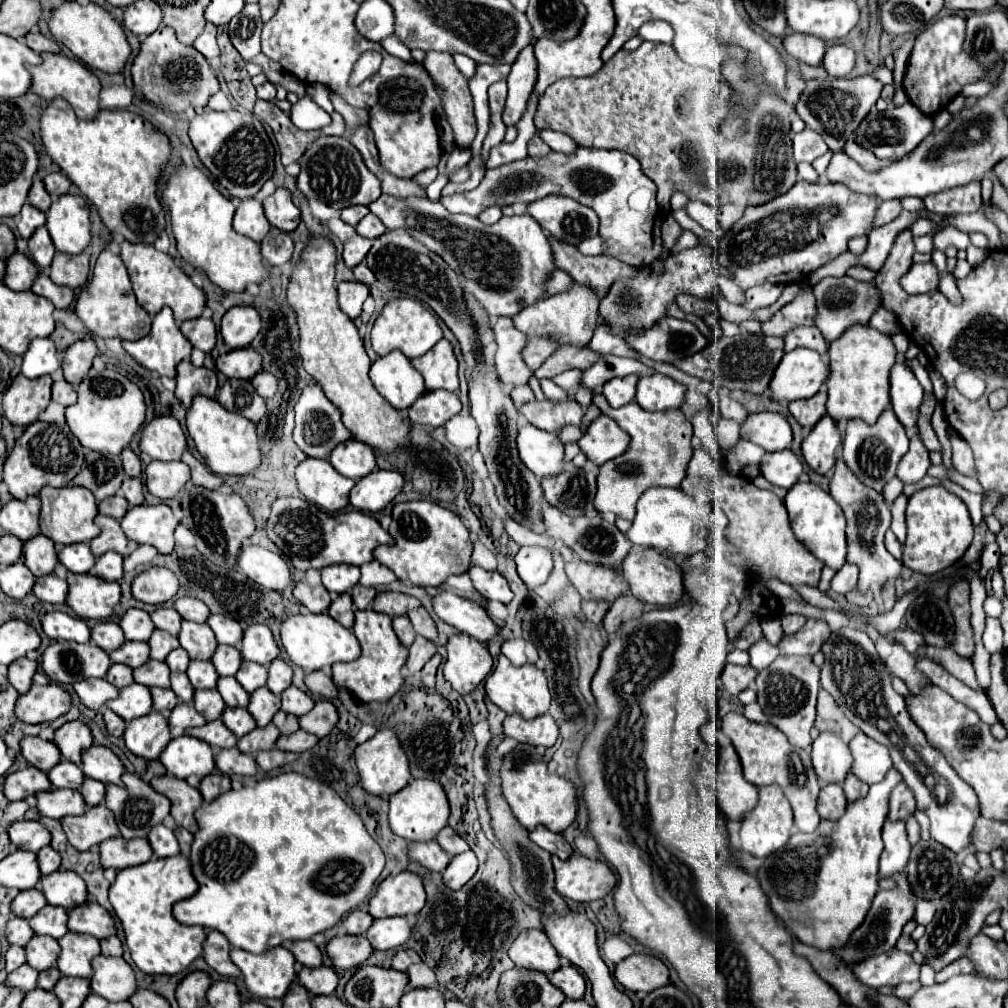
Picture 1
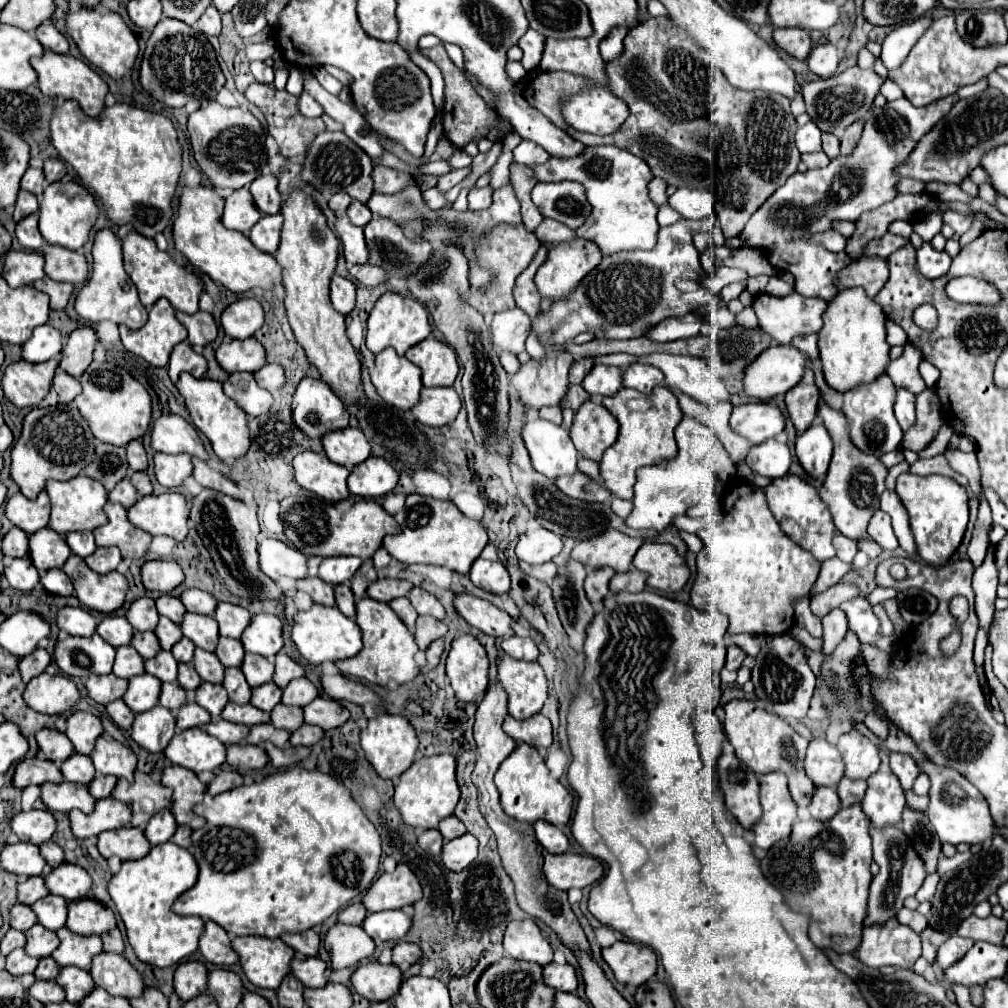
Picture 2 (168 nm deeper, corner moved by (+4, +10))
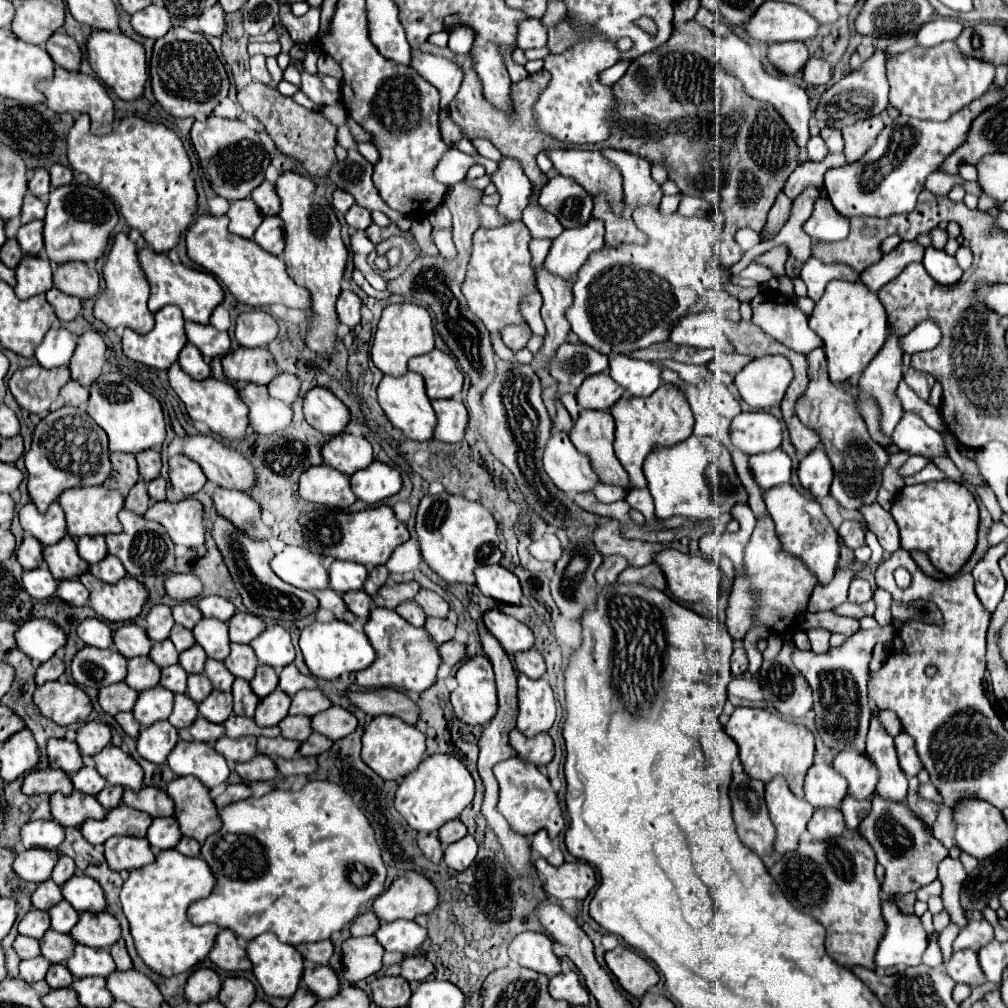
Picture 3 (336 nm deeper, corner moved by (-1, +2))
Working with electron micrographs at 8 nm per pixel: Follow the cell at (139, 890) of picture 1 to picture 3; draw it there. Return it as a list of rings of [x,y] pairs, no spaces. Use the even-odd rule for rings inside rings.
[[[161,850],[153,864],[131,870],[121,890],[121,906],[131,924],[131,936],[143,962],[161,976],[175,976],[197,966],[213,948],[219,926],[195,926],[187,918],[191,902],[207,898],[215,876],[205,860],[187,858],[181,852]]]

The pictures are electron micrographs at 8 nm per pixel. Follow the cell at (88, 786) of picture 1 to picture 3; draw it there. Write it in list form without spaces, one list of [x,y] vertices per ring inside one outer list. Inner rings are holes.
[[[105,786],[105,788],[99,792],[99,796],[97,796],[97,800],[99,800],[99,802],[103,804],[103,808],[107,808],[107,810],[119,806],[119,804],[121,804],[121,798],[123,798],[123,788],[119,788],[119,786]]]

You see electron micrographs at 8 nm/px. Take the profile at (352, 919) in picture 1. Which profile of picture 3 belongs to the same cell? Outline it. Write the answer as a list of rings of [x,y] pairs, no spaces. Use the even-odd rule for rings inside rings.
[[[365,912],[365,914],[355,918],[355,922],[351,926],[351,936],[369,936],[369,934],[375,934],[379,926],[381,926],[379,918],[373,912]]]

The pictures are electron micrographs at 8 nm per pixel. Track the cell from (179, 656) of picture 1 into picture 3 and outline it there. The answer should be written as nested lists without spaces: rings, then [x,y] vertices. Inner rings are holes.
[[[199,644],[191,646],[189,650],[181,652],[181,656],[179,656],[179,664],[189,674],[201,674],[203,672],[203,666],[205,666],[205,660],[207,660],[207,654],[203,652],[203,648]]]

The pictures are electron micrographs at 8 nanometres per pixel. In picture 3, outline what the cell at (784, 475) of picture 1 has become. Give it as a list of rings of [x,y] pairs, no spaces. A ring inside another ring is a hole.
[[[771,450],[763,454],[755,454],[749,458],[749,468],[763,492],[773,486],[789,482],[791,476],[791,458],[781,450]]]

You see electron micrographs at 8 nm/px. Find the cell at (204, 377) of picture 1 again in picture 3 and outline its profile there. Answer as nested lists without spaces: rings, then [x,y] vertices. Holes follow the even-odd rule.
[[[185,344],[185,348],[179,354],[179,364],[195,380],[205,380],[211,374],[209,364],[203,360],[201,352],[193,344]]]

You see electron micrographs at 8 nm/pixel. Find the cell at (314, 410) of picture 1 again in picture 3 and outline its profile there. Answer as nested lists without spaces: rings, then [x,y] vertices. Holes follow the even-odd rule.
[[[311,388],[303,404],[305,420],[325,436],[337,436],[351,420],[349,408],[327,388]]]

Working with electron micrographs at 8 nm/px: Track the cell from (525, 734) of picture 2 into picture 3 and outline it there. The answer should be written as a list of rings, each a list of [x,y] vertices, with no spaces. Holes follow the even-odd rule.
[[[513,730],[509,734],[509,744],[523,762],[531,762],[535,766],[547,766],[553,760],[553,752],[555,752],[553,740],[547,732],[527,738],[519,730]]]

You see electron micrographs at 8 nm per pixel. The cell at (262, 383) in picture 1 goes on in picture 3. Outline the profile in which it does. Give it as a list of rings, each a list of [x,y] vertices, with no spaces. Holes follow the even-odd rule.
[[[277,374],[271,382],[269,382],[269,394],[277,400],[283,400],[287,404],[293,404],[299,398],[299,388],[301,388],[301,380],[293,374]]]

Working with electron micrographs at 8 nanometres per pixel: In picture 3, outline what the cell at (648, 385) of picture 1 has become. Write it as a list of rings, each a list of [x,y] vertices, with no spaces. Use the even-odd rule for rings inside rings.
[[[617,354],[609,362],[609,370],[615,382],[619,382],[633,396],[651,396],[661,386],[661,368],[653,362]]]

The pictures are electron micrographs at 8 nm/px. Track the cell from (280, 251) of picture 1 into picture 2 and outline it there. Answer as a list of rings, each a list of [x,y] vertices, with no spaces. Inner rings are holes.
[[[264,214],[250,230],[250,240],[252,244],[268,254],[274,254],[280,246],[280,234],[282,234],[282,216],[268,216]]]

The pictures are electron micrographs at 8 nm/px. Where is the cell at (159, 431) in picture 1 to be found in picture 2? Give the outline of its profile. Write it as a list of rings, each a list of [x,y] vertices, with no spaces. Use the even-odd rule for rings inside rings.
[[[162,414],[150,432],[150,446],[156,452],[164,454],[190,454],[202,460],[208,460],[202,440],[198,438],[196,428],[178,414]]]

